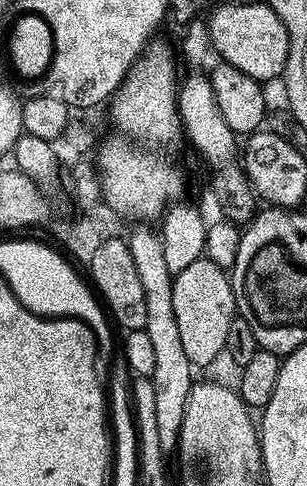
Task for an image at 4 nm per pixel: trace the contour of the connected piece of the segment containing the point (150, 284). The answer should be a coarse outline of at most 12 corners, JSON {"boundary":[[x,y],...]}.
{"boundary":[[150,226],[128,235],[144,286],[154,432],[178,447],[196,369],[172,307],[174,274]]}

